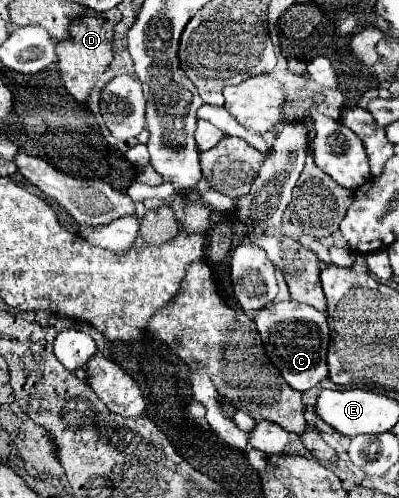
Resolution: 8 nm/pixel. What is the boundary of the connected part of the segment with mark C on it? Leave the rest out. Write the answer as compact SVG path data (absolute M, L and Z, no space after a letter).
M285 300L261 308L255 314L255 324L269 360L277 366L277 370L293 390L305 392L327 376L325 360L329 348L329 328L323 312L307 304Z

